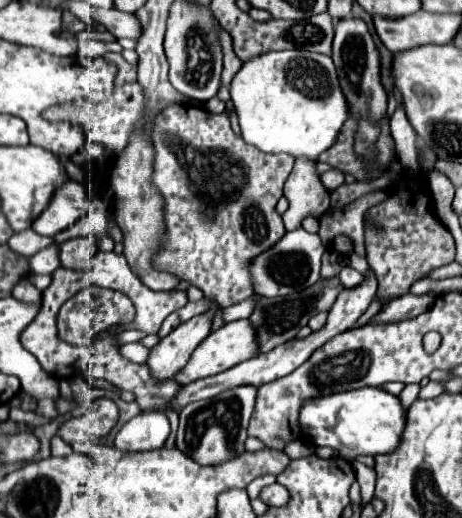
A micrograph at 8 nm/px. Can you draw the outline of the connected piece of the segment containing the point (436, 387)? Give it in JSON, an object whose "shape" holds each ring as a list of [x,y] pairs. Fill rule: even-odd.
{"shape":[[[429,381],[423,389],[421,389],[421,393],[419,393],[419,397],[421,399],[431,399],[431,397],[435,397],[435,395],[441,395],[445,389],[443,389],[443,383],[441,381]]]}

